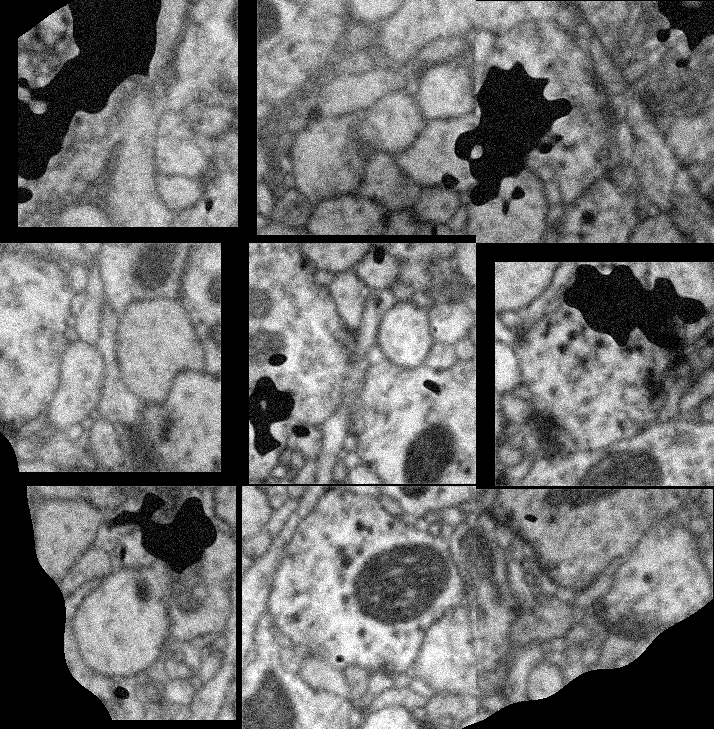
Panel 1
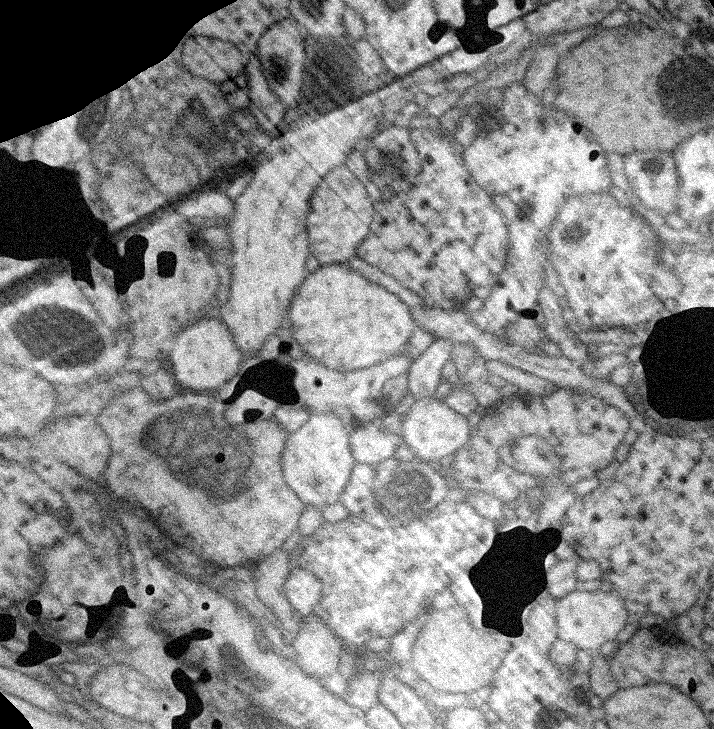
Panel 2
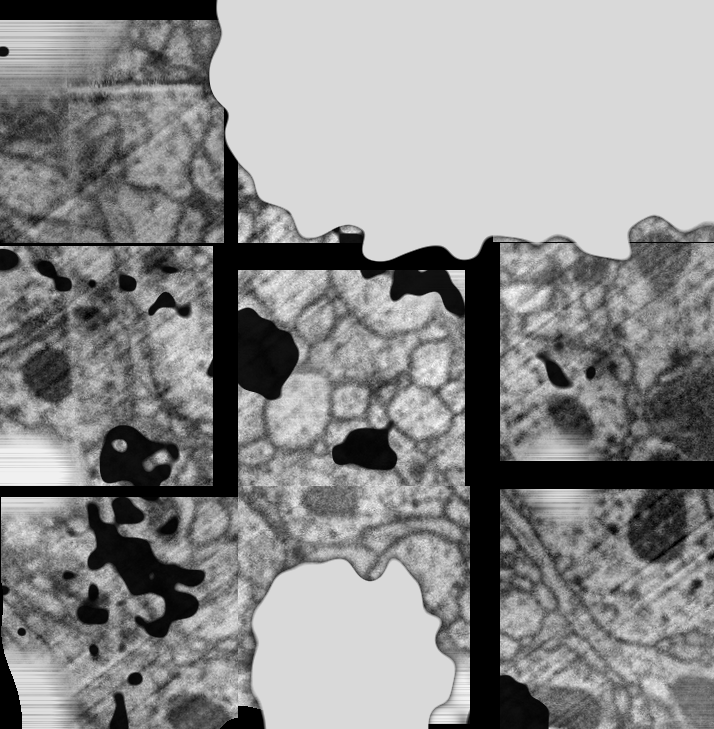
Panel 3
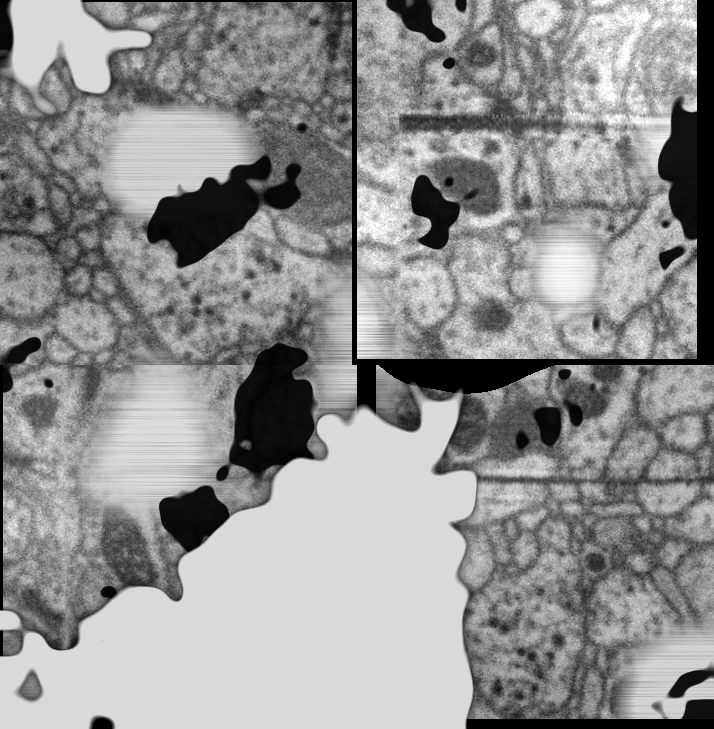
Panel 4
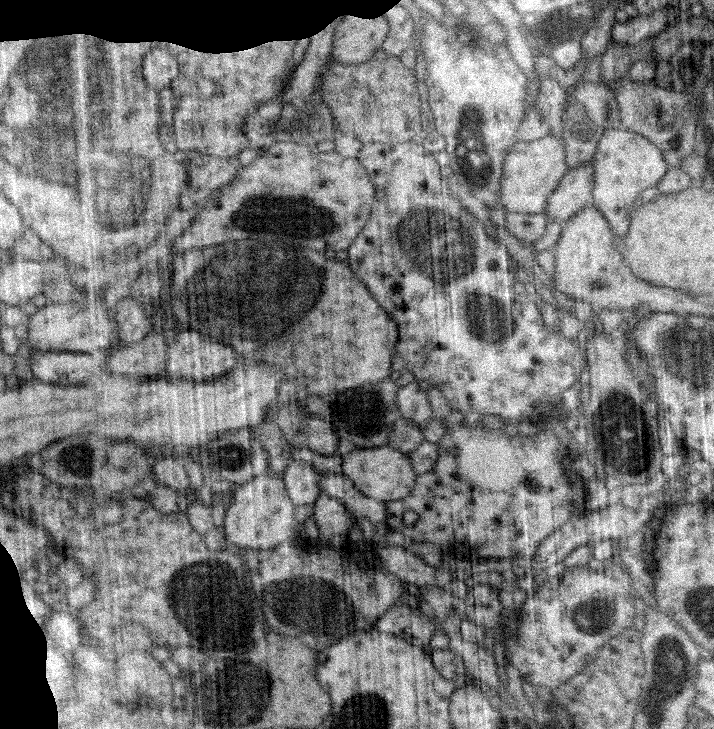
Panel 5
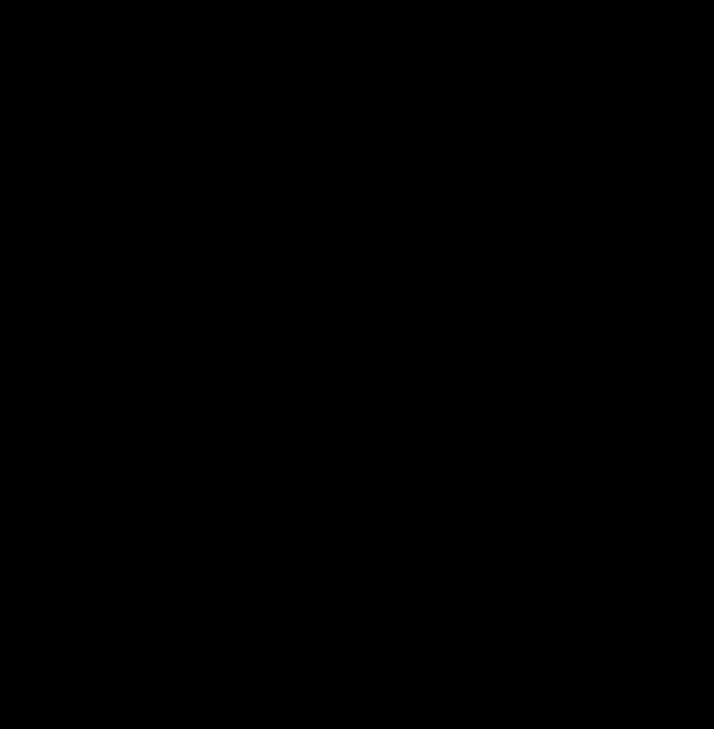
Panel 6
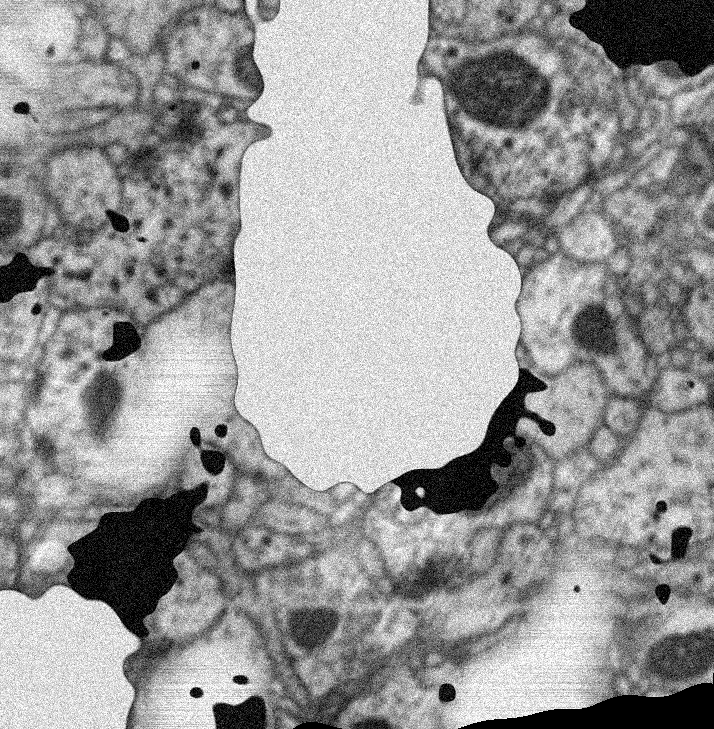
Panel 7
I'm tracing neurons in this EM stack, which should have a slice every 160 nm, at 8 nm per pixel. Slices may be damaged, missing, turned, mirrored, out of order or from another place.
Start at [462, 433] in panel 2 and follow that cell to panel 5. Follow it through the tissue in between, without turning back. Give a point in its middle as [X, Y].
[385, 473]

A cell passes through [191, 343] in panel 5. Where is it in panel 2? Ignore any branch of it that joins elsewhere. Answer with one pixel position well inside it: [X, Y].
[206, 356]

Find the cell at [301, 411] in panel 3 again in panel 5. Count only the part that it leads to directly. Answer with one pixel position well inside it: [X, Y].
[261, 517]

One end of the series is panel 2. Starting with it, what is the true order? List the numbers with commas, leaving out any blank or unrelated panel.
2, 4, 3, 1, 7, 5

